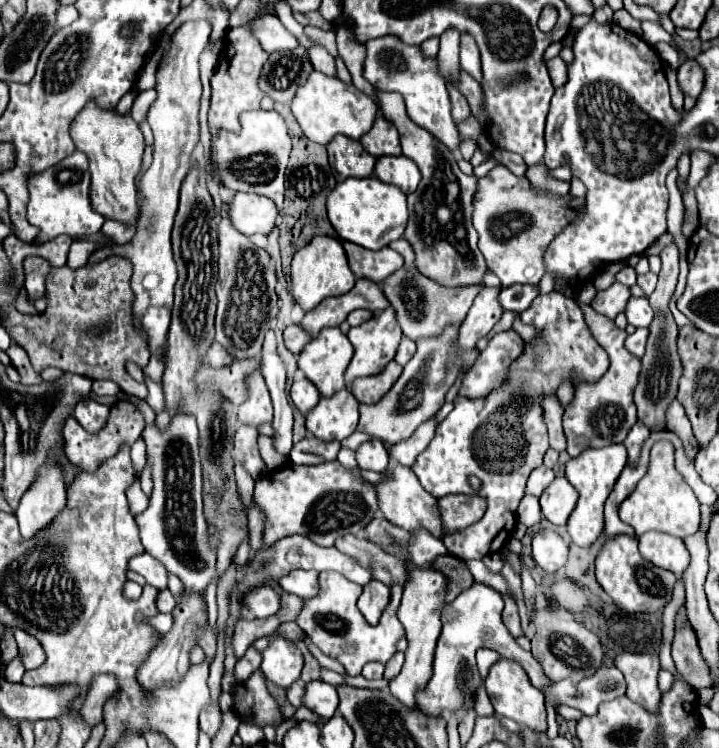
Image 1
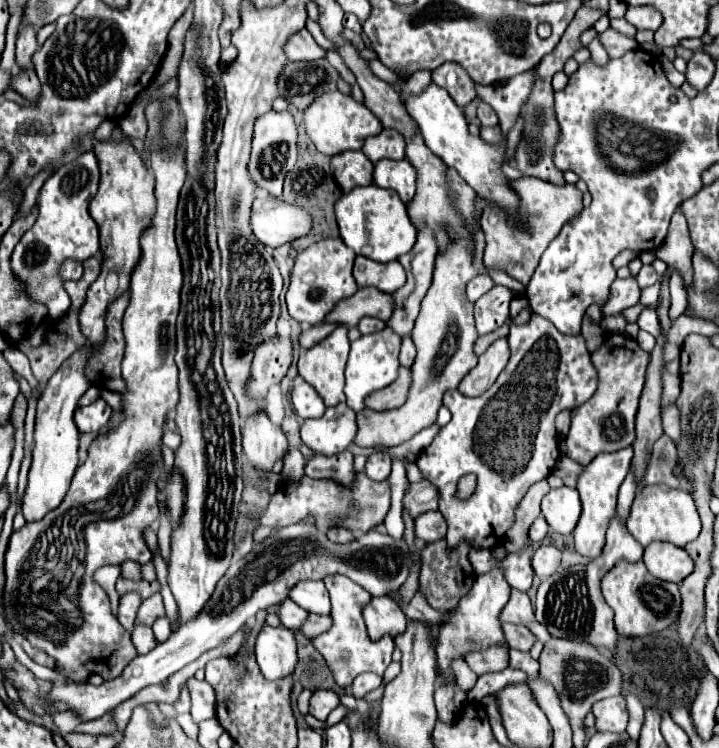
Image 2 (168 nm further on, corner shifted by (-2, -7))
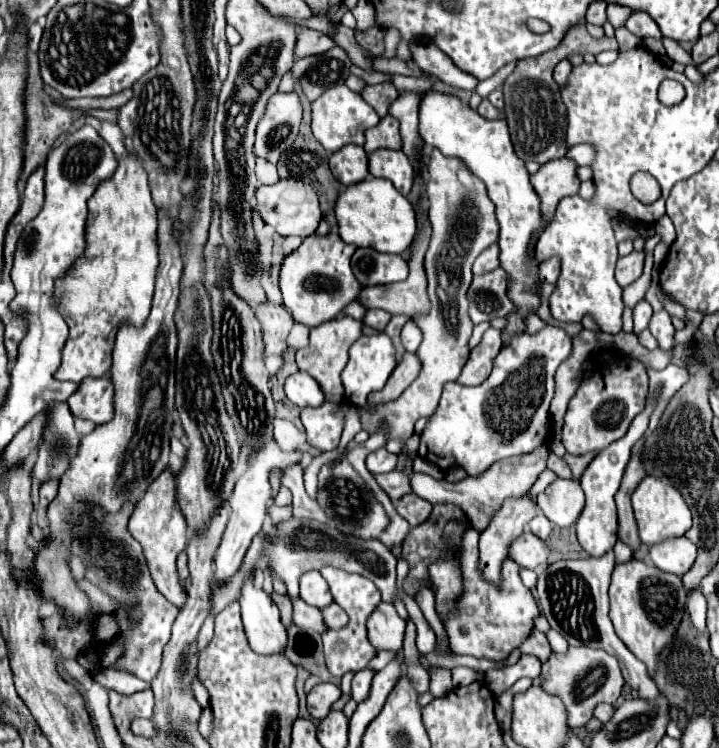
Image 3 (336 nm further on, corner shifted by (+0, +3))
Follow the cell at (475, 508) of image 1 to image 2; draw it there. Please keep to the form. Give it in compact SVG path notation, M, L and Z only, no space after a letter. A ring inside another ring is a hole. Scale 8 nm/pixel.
M425 512L423 516L419 516L419 520L415 520L415 536L421 542L435 542L435 540L443 540L447 534L447 522L443 518L441 512Z

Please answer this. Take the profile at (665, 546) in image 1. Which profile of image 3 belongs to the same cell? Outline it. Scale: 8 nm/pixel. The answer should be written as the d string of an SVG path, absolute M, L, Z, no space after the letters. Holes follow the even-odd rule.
M685 536L671 538L657 546L651 546L653 564L659 570L675 576L683 576L693 566L695 556L697 556L697 546Z

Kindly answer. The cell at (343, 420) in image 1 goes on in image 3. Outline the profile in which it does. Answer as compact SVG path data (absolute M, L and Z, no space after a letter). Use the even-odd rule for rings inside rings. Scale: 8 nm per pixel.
M325 402L319 408L301 410L301 422L307 432L307 442L321 450L335 450L343 430L343 414L337 404Z

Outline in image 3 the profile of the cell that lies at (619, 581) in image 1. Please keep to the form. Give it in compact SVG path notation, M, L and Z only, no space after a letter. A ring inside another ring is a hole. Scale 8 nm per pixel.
M635 558L615 566L609 586L609 618L623 644L647 666L647 674L653 680L659 666L661 650L673 642L673 636L683 620L687 592L681 578L661 572L655 566L647 566Z

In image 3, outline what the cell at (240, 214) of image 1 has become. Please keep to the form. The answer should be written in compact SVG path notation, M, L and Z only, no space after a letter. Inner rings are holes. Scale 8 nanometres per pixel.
M295 178L279 180L277 184L271 186L261 186L257 190L255 208L261 214L263 222L273 226L281 236L303 236L303 238L311 236L323 218L315 190L309 184L303 184L301 180Z

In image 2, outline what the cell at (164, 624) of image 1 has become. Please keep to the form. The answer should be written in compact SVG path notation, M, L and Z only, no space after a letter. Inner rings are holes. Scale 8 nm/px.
M135 624L135 628L133 628L133 644L137 646L137 650L139 650L139 654L147 654L153 648L155 648L156 644L147 644L147 641L154 642L154 634L149 626L143 626L143 624Z

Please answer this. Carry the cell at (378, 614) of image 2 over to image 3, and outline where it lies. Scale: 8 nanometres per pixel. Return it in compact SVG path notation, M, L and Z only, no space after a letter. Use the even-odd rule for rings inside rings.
M381 602L377 610L369 616L367 630L369 630L369 642L377 650L399 652L403 648L405 620L397 614L393 604Z

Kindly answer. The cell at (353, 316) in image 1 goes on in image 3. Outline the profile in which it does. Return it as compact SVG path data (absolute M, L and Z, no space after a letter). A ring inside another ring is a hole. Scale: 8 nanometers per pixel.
M367 310L363 318L363 322L375 330L383 330L389 320L391 320L391 314L385 314L383 310Z

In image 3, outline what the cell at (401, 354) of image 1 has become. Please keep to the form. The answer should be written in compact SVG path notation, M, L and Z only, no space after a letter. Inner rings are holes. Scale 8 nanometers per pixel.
M409 320L403 330L401 330L401 342L405 346L407 352L417 352L419 344L421 344L421 330L417 328L417 324L413 320Z

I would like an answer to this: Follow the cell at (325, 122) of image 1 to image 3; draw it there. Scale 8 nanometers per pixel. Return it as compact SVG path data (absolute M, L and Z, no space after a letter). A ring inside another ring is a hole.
M345 84L343 86L331 86L329 90L325 90L325 94L321 98L317 98L313 102L313 134L315 138L321 142L321 146L325 146L327 152L337 152L339 148L343 148L345 144L365 144L365 130L375 126L379 122L377 112L361 98L361 94L349 90Z

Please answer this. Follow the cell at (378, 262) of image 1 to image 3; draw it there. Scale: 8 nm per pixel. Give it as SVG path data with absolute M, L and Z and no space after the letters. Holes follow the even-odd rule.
M357 248L351 258L353 274L363 286L393 284L409 276L407 262L395 254L381 254L371 248Z

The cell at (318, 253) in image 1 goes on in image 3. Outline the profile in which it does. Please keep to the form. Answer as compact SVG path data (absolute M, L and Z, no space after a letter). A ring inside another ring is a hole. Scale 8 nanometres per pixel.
M337 234L309 236L303 244L291 252L281 266L279 288L283 292L283 304L291 312L293 320L313 328L321 322L337 318L347 304L357 300L361 284L351 272L351 256L355 252L353 244L345 244Z

